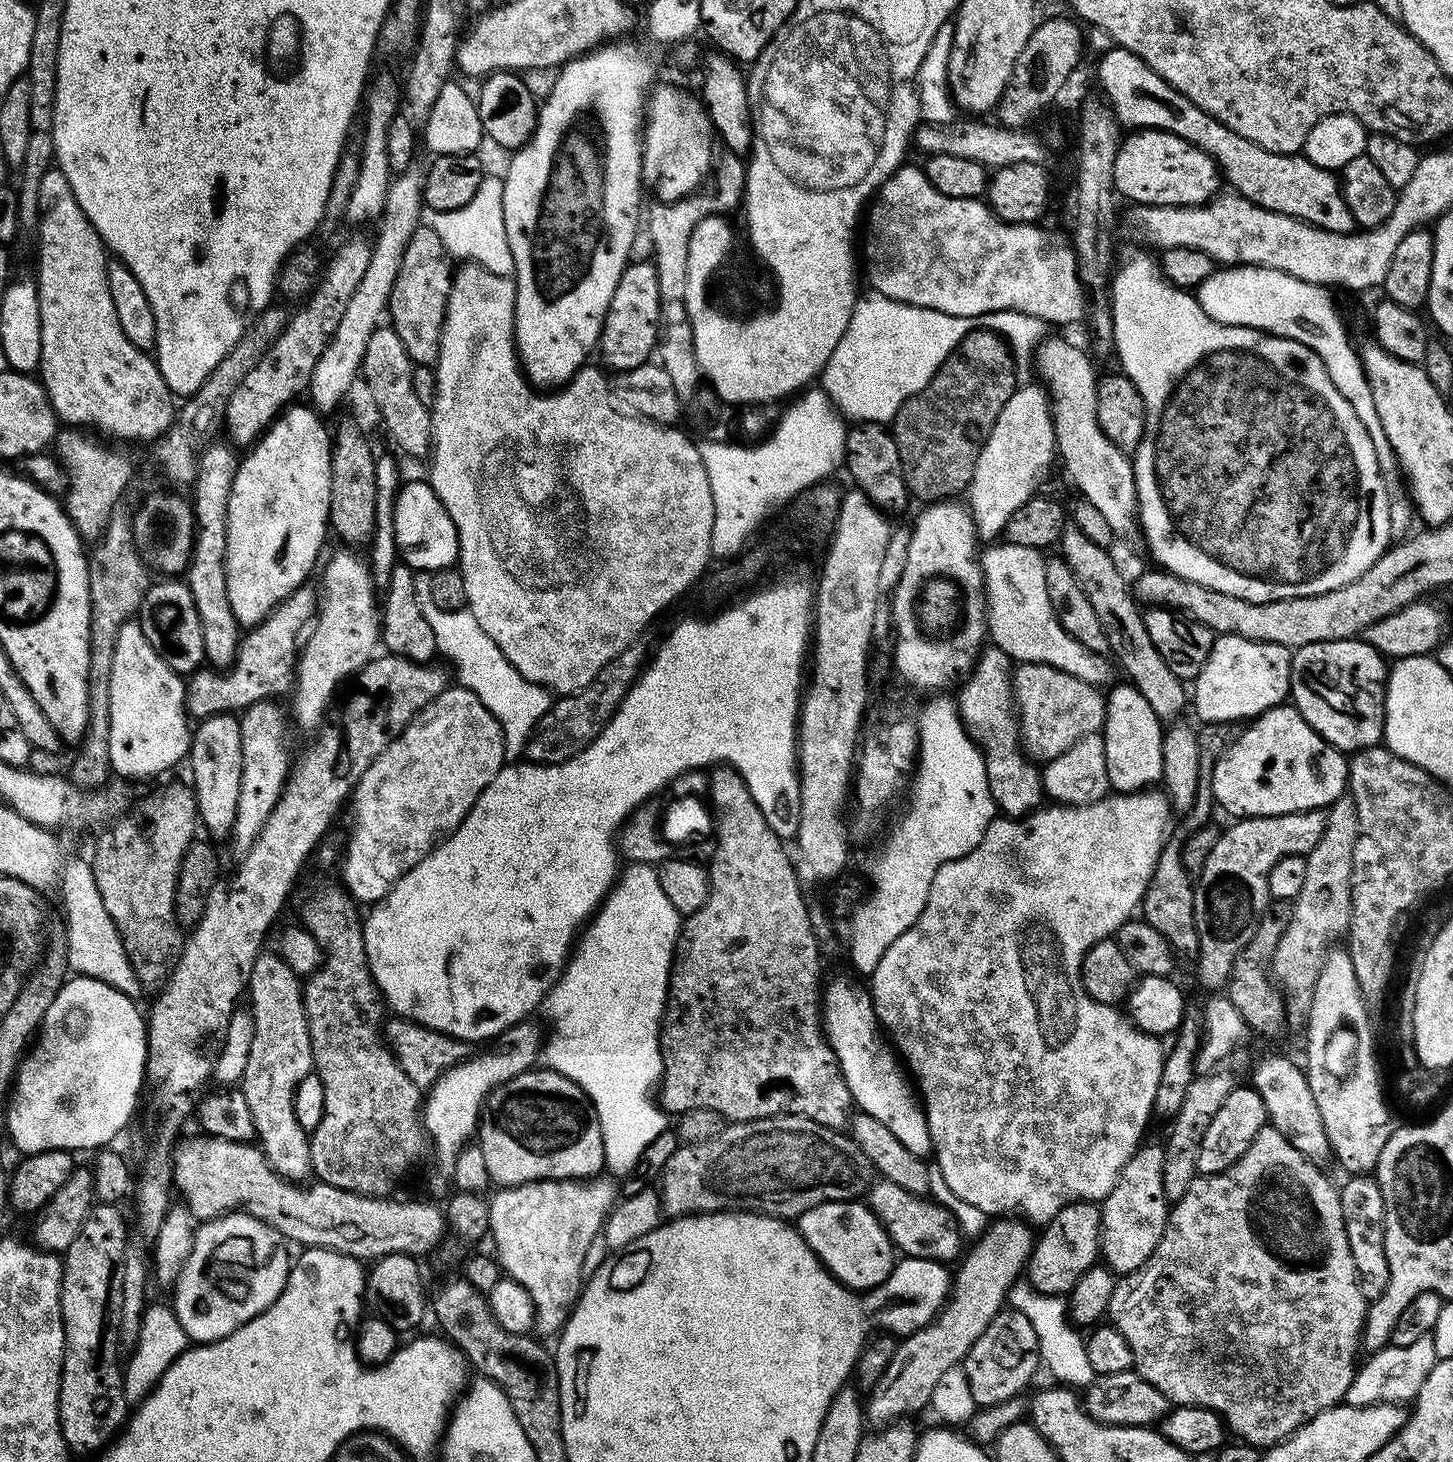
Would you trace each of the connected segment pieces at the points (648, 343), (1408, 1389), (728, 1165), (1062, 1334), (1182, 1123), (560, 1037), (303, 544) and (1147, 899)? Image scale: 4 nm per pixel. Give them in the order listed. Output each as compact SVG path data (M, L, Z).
M647 259L629 262L624 267L618 286L614 286L614 298L610 298L608 313L600 331L598 356L612 367L613 373L634 370L649 363L658 348L660 338L660 295L655 263Z
M1431 1336L1413 1342L1411 1346L1389 1346L1379 1348L1367 1357L1369 1360L1359 1365L1350 1390L1346 1390L1344 1400L1354 1406L1370 1406L1389 1402L1415 1401L1422 1386L1428 1381L1428 1375L1436 1367L1437 1354Z
M771 1116L761 1120L745 1120L743 1122L729 1123L718 1134L718 1138L710 1138L710 1142L698 1142L697 1144L680 1144L675 1154L666 1162L663 1172L659 1173L658 1191L660 1193L660 1206L663 1215L668 1218L678 1216L691 1216L697 1212L726 1212L729 1210L744 1209L749 1212L763 1212L765 1216L778 1216L781 1218L798 1218L806 1210L810 1210L819 1204L826 1204L830 1200L855 1201L867 1193L874 1180L874 1169L870 1158L858 1150L858 1146L852 1140L851 1135L835 1128L827 1128L810 1118L801 1116Z
M1027 1282L1015 1285L1014 1300L1015 1296L1015 1311L1026 1314L1026 1318L1030 1318L1030 1326L1034 1326L1034 1334L1038 1334L1040 1359L1043 1367L1045 1369L1048 1367L1049 1374L1056 1379L1053 1381L1064 1386L1071 1386L1076 1390L1091 1384L1097 1375L1086 1359L1085 1337L1077 1331L1072 1321L1069 1320L1065 1301L1059 1296L1047 1296L1041 1292L1035 1292L1032 1285Z
M1213 1070L1207 1074L1197 1075L1186 1086L1186 1098L1178 1106L1175 1116L1171 1117L1168 1128L1168 1141L1163 1141L1164 1157L1162 1158L1162 1190L1166 1190L1169 1202L1175 1202L1190 1190L1190 1182L1198 1175L1198 1150L1202 1150L1202 1138L1210 1127L1210 1121L1218 1114L1222 1102L1231 1094L1234 1081L1228 1072Z
M628 864L625 869L625 872L623 869L619 873L616 883L608 891L608 895L604 897L603 904L596 909L592 919L579 933L568 957L568 963L564 965L564 973L556 979L556 985L544 996L542 1013L544 1012L545 1018L552 1023L553 1036L549 1040L547 1037L543 1041L539 1058L539 1063L543 1067L570 1078L570 1082L574 1082L588 1095L588 1101L592 1103L592 1109L600 1120L602 1142L604 1143L604 1162L607 1171L613 1172L613 1174L611 1173L613 1177L624 1176L628 1171L631 1173L635 1169L642 1150L646 1150L646 1146L650 1146L650 1142L654 1142L654 1138L658 1138L658 1134L665 1132L670 1124L669 1117L654 1099L653 1092L657 1085L661 1083L664 1074L664 1067L662 1066L664 1055L660 1053L660 1021L664 1019L664 1005L668 1003L668 976L672 972L672 957L676 951L676 940L680 936L680 925L682 923L678 910L674 910L674 906L670 906L670 901L667 900L661 884L658 883L658 874L653 865Z
M300 402L293 403L284 409L272 423L271 428L251 445L248 457L239 461L234 486L228 503L228 541L224 551L224 565L226 566L226 594L230 594L230 610L234 610L234 618L241 626L255 626L285 600L294 589L309 579L312 567L320 556L320 547L324 544L324 535L329 535L328 511L330 510L330 478L332 477L332 436L324 429L321 413L311 406L303 408Z
M1165 843L1154 866L1154 874L1144 891L1142 901L1142 918L1166 942L1180 954L1185 952L1189 958L1195 957L1200 951L1198 946L1198 926L1194 922L1194 880L1184 862L1181 845Z

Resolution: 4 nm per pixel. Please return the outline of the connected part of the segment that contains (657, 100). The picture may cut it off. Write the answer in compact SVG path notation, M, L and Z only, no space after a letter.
M659 84L651 89L646 101L640 178L645 189L656 188L657 201L667 202L688 196L709 179L714 168L714 127L708 109L697 97L695 100L690 93L679 92L672 84Z

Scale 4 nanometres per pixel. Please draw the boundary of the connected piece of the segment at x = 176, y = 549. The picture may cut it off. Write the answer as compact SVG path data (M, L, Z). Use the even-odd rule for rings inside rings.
M156 496L152 504L144 504L135 510L132 532L141 559L153 573L172 578L183 573L192 561L192 544L196 540L196 516L192 505L180 496Z

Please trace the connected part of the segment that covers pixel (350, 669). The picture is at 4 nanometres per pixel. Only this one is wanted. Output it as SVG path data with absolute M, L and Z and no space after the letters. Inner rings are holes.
M344 550L348 552L336 552L332 557L328 560L328 565L324 568L324 596L319 597L318 600L318 615L315 617L314 623L311 625L310 631L307 633L306 639L303 641L302 647L299 649L300 652L300 661L296 664L296 693L292 696L292 712L290 708L290 716L296 719L296 724L300 728L313 728L313 730L319 729L321 727L322 721L325 719L324 711L328 708L328 703L332 700L332 695L336 692L336 687L339 686L340 683L343 682L344 679L349 676L349 678L355 677L357 673L359 673L360 669L364 667L365 664L368 663L369 660L373 659L374 653L377 651L378 645L382 640L382 614L378 609L378 593L376 587L374 586L374 582L372 581L372 569L370 567L369 561L367 559L364 560L359 556L359 551L356 550Z

